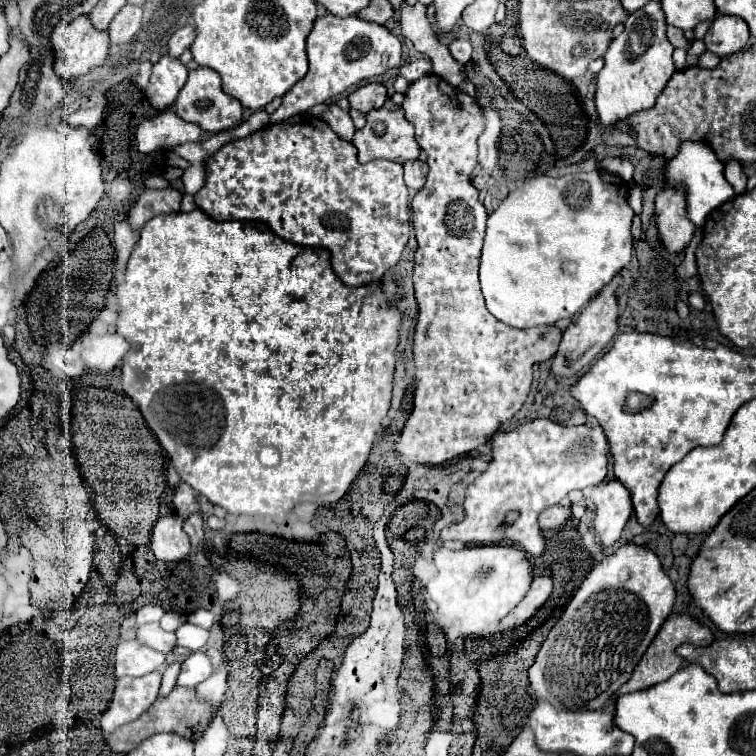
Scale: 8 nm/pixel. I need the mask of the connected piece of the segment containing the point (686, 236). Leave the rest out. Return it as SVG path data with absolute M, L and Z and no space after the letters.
M670 184L662 186L662 192L656 198L654 218L658 236L670 254L680 254L690 246L696 226L686 216L686 200L682 190L674 190Z

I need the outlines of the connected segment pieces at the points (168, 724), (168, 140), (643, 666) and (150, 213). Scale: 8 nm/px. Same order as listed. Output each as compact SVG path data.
M176 686L168 698L156 700L138 720L134 720L134 722L118 728L114 734L110 734L108 746L114 752L126 754L126 752L134 750L144 738L148 738L148 736L152 736L156 732L180 732L180 734L184 734L184 738L196 740L196 738L202 736L202 732L208 726L208 722L210 722L210 708L208 708L208 704L202 702L196 696L196 692L192 692L190 688Z
M164 110L138 126L136 142L138 150L148 154L154 150L170 150L186 142L196 142L200 134L200 126L182 120L174 110Z
M672 614L672 616L664 622L664 626L660 628L658 636L652 640L652 644L650 644L650 648L646 650L646 654L642 656L642 660L638 662L638 668L634 668L632 678L630 678L626 684L622 684L622 688L618 690L618 696L628 694L628 692L636 692L636 690L644 690L644 688L650 688L650 686L654 686L654 684L660 684L660 682L668 680L668 678L682 666L682 658L678 658L678 656L674 654L674 650L676 650L680 644L688 642L688 644L692 644L692 646L706 646L706 644L710 644L712 640L714 640L712 632L710 632L706 626L702 626L702 624L698 624L696 620L692 620L688 614Z
M172 186L162 190L144 190L138 202L130 208L128 220L132 228L142 228L148 220L152 220L158 214L178 212L180 202L182 202L182 192Z

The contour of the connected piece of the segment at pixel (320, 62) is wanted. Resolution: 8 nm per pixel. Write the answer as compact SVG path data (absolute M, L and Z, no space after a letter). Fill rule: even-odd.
M326 14L316 18L314 28L308 36L308 74L294 84L282 98L280 108L270 116L270 124L282 122L294 114L302 114L316 104L328 102L336 94L348 90L360 80L368 80L384 74L390 68L402 66L402 48L398 36L394 36L386 26L366 22L358 16L338 18L334 14Z

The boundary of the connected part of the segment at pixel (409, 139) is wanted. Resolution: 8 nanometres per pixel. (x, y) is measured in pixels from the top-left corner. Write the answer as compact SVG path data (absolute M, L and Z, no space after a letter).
M390 98L382 108L366 114L366 126L362 130L356 130L352 144L358 148L358 162L362 164L376 158L404 164L406 160L416 160L420 156L420 146L414 138L414 126L404 118L402 106L394 104Z

